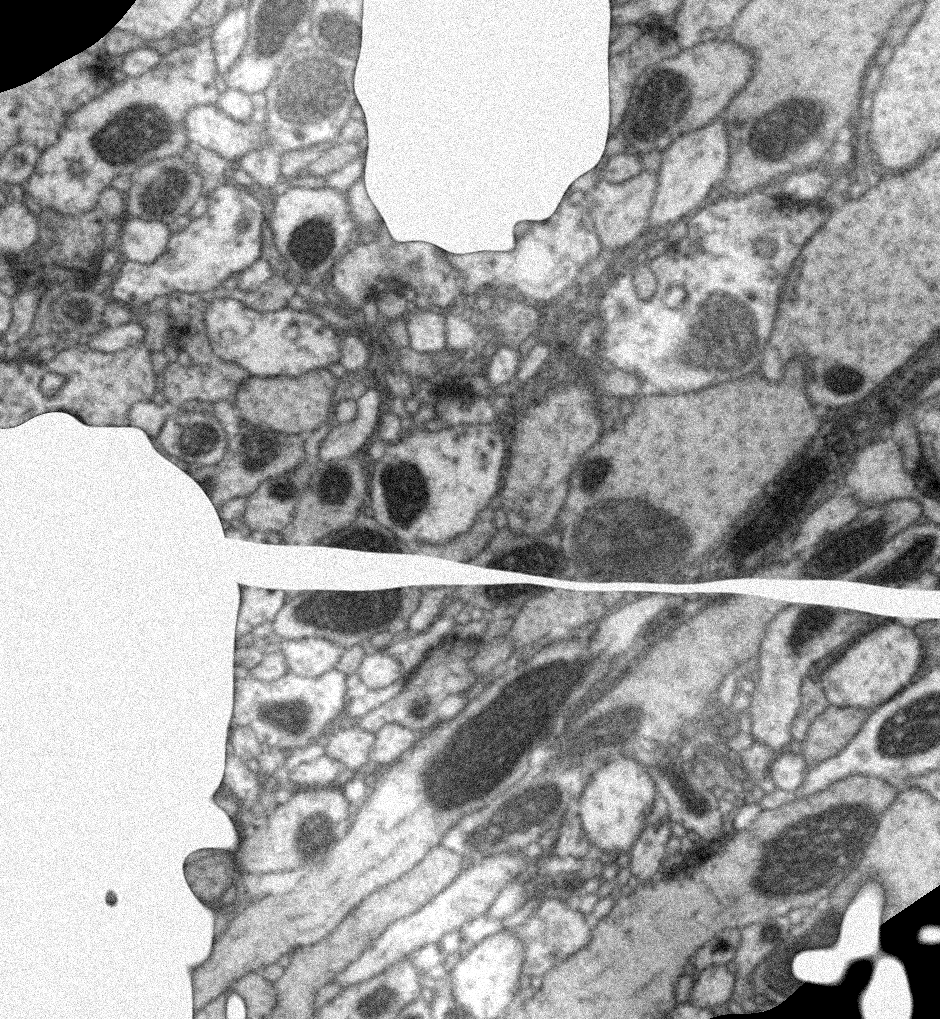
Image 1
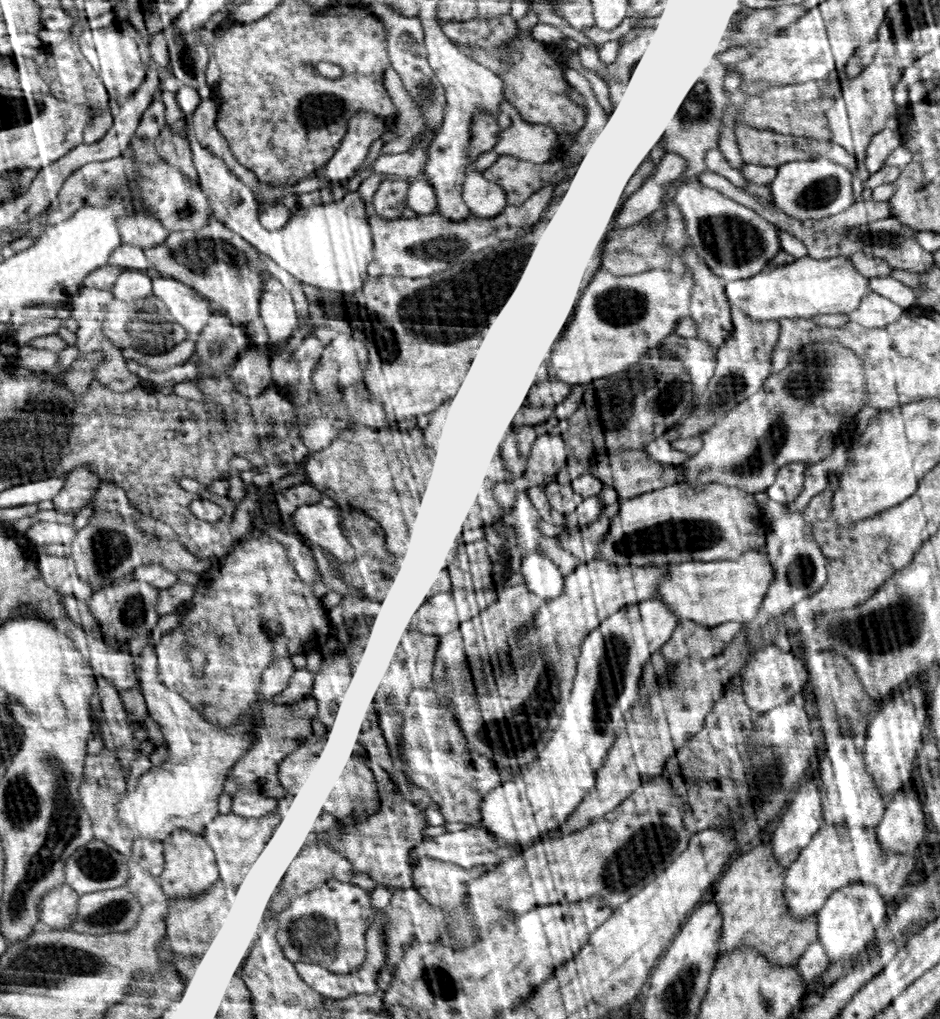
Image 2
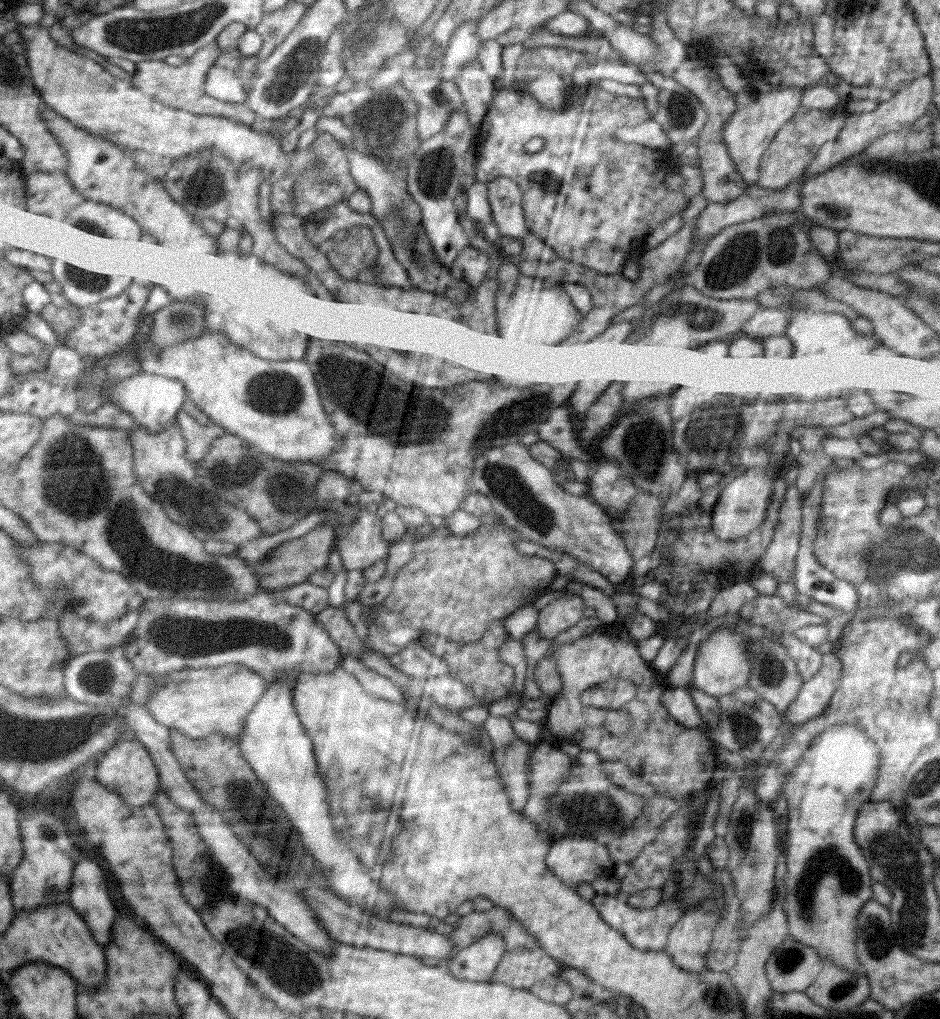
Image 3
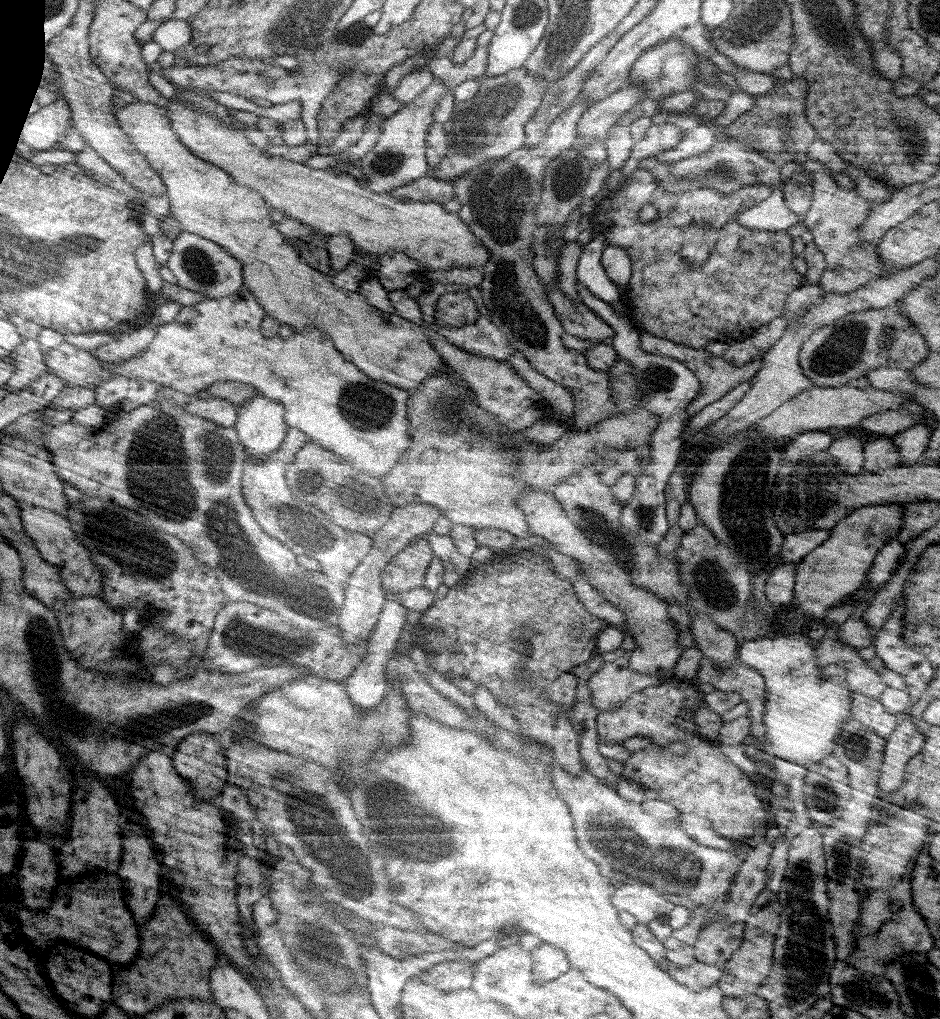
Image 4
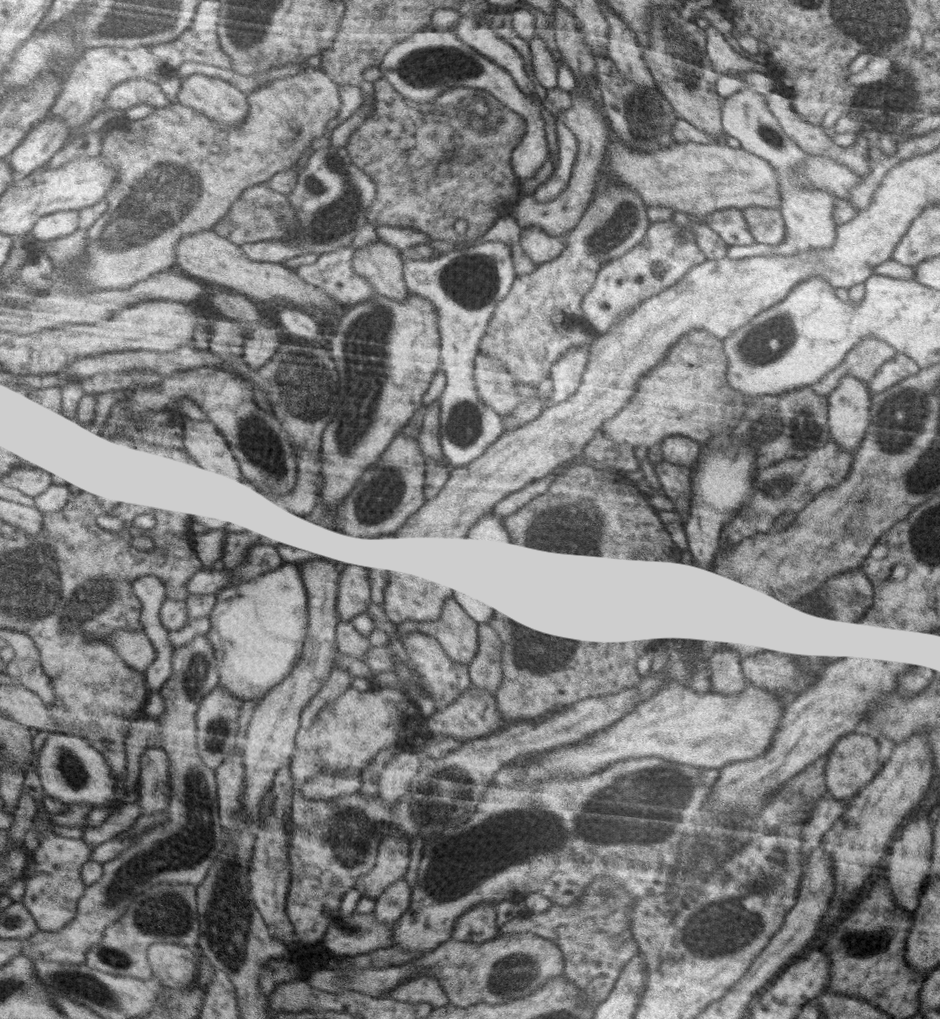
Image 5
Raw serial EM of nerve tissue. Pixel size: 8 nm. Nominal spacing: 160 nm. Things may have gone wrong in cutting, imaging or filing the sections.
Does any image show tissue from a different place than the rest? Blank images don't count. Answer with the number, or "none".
1

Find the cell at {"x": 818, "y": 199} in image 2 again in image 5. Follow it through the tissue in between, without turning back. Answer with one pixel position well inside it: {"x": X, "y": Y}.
{"x": 928, "y": 238}

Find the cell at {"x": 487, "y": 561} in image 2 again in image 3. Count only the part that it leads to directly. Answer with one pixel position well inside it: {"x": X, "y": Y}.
{"x": 477, "y": 665}

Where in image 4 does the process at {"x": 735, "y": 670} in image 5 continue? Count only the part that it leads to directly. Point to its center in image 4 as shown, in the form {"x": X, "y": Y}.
{"x": 363, "y": 599}

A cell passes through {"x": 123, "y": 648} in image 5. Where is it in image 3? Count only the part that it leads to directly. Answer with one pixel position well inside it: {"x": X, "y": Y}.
{"x": 813, "y": 696}

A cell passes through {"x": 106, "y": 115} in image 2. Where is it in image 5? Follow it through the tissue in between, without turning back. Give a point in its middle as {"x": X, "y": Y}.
{"x": 212, "y": 97}

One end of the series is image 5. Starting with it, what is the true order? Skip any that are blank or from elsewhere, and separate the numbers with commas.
5, 4, 3, 2

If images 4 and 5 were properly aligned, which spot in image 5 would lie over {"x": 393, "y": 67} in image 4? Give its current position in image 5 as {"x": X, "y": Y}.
{"x": 766, "y": 23}

